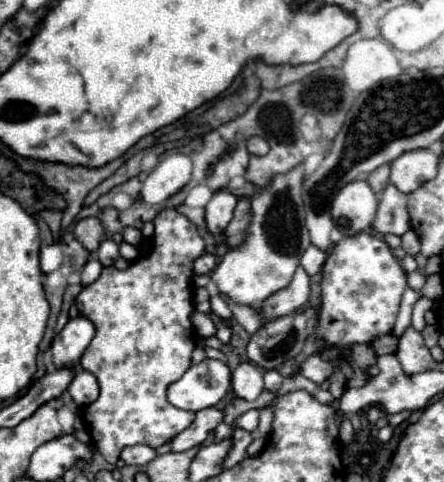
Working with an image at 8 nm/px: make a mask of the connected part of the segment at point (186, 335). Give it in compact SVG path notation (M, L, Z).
M164 209L156 215L152 241L154 245L146 257L132 261L124 271L104 267L102 275L94 283L86 285L76 297L78 311L96 327L96 335L84 351L80 367L96 375L100 385L100 397L84 409L84 421L88 425L92 445L108 463L116 463L120 459L120 451L130 445L146 443L158 449L194 421L194 413L182 411L168 403L166 391L184 375L184 371L188 371L190 357L196 347L196 333L190 321L194 313L190 283L192 267L186 271L186 265L194 265L194 259L206 251L206 243L196 225L182 213L176 213L176 209Z

